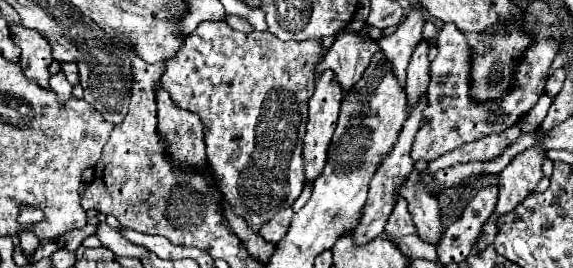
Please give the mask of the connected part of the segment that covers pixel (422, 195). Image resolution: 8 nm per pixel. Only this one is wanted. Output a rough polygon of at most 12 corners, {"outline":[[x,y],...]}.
{"outline":[[423,171],[401,183],[399,197],[425,243],[439,243],[441,219],[435,195],[421,183]]}

